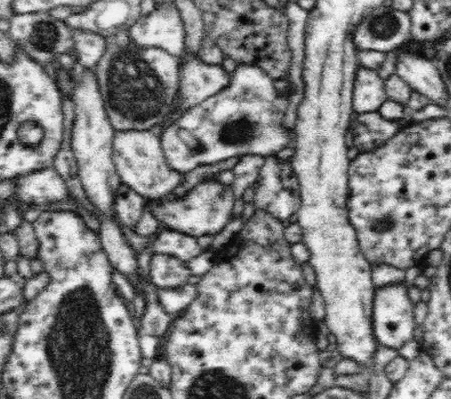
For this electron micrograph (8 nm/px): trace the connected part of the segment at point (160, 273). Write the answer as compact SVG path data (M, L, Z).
M153 254L147 272L147 276L159 289L183 286L191 275L186 262L166 254Z

